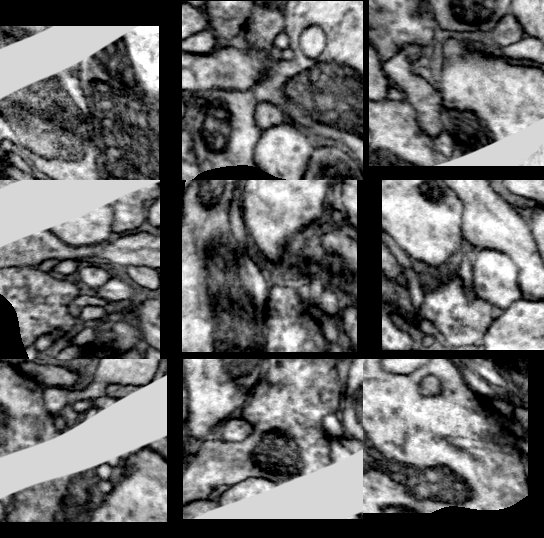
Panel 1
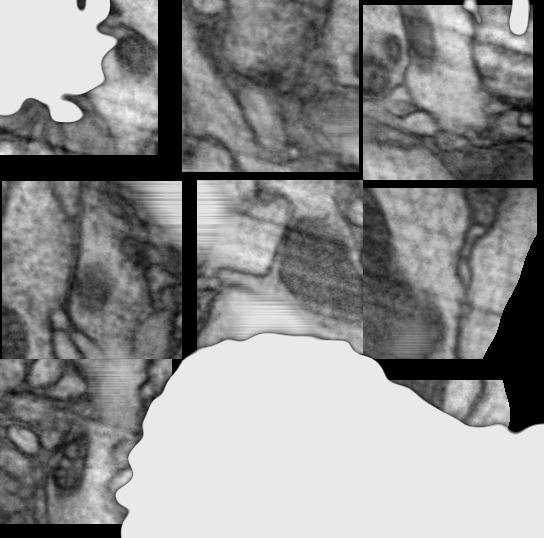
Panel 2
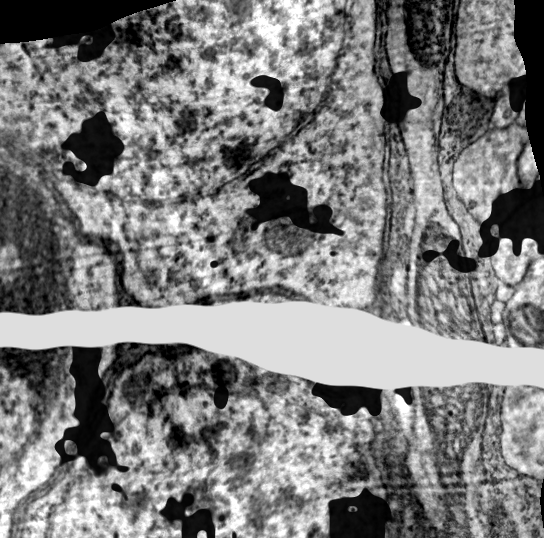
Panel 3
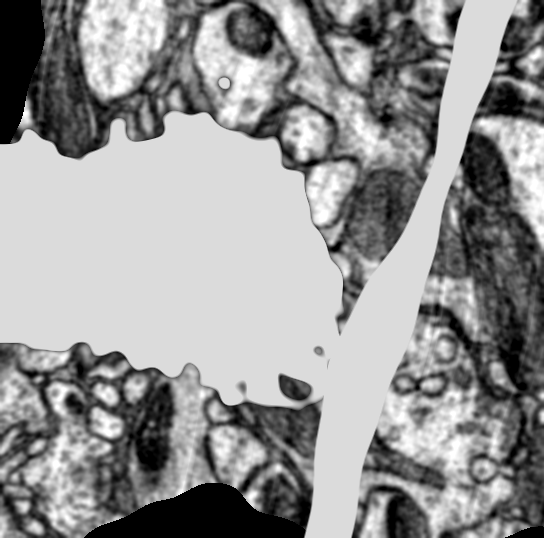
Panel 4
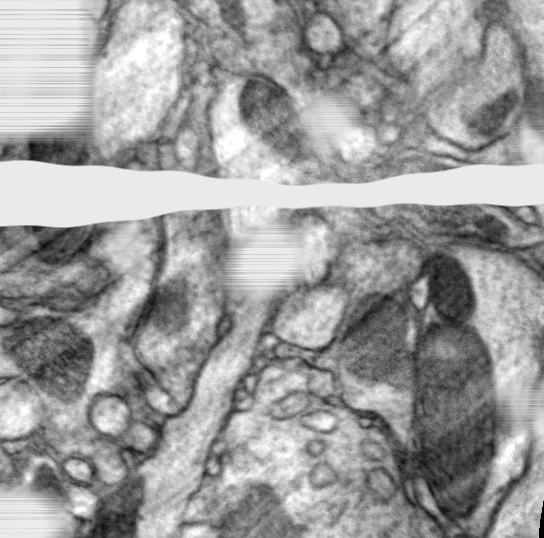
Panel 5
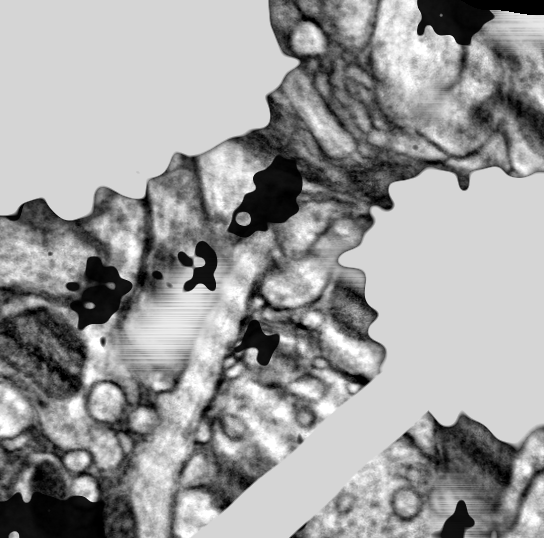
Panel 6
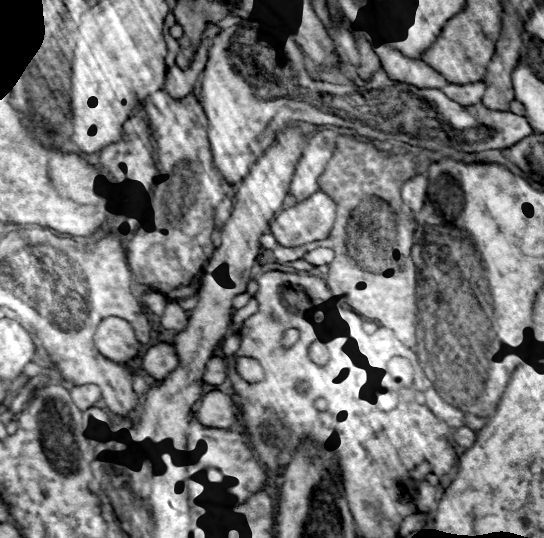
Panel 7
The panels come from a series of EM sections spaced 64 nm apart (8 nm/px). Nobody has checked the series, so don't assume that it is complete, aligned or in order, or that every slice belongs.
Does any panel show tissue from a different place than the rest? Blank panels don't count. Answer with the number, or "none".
3

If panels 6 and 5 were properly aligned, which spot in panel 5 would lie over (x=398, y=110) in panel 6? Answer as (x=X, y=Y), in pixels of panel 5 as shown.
(x=411, y=105)

